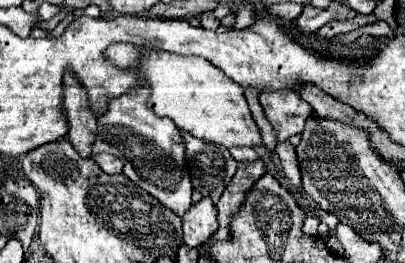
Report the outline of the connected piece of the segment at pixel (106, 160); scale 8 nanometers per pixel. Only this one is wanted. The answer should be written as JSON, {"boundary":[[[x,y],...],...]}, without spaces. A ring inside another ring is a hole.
{"boundary":[[[101,153],[101,155],[93,157],[93,159],[95,159],[97,165],[101,165],[101,169],[103,169],[105,173],[109,173],[109,175],[113,175],[113,173],[121,173],[121,171],[123,171],[123,161],[119,161],[119,159],[113,157],[113,155]]]}

